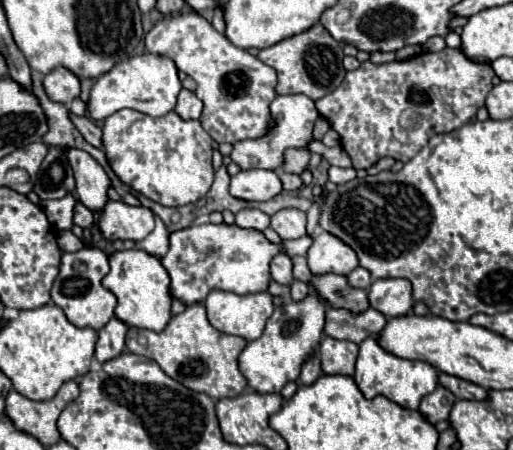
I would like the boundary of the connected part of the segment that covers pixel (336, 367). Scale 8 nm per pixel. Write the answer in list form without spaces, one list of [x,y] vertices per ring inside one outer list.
[[[325,336],[319,344],[319,360],[321,370],[329,376],[353,376],[355,360],[357,360],[357,344],[347,340],[335,340]]]

